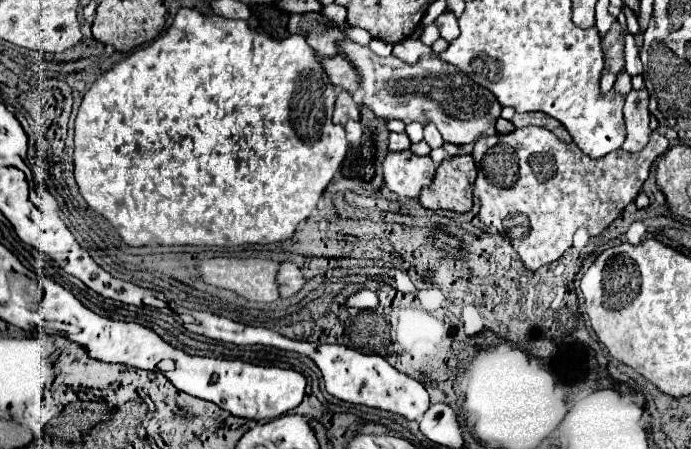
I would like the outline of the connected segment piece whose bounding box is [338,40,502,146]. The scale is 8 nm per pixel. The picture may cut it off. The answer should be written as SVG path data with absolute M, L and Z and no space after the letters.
M340 40L338 50L360 74L362 104L384 120L402 120L404 124L420 122L424 126L432 122L440 130L444 142L462 146L476 142L500 118L502 106L494 94L438 56L426 54L416 64L406 64L396 56L380 58L368 46L360 46L352 40Z

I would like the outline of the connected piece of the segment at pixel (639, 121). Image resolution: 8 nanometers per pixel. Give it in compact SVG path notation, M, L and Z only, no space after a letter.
M646 88L632 90L626 96L624 120L626 120L628 136L622 144L622 150L640 152L648 144L650 134L652 134L652 130L648 128L650 114L648 114L648 92L646 92Z

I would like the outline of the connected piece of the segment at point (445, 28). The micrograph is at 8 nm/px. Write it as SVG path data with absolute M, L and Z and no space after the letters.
M444 12L440 18L436 18L436 24L438 24L438 30L440 30L440 36L446 40L446 42L452 42L460 36L460 28L458 28L458 22L454 18L452 12Z

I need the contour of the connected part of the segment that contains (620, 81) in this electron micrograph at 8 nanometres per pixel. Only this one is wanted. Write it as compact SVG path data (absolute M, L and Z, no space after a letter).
M620 72L614 84L614 90L621 94L628 94L632 90L632 82L630 80L632 78L626 72Z

